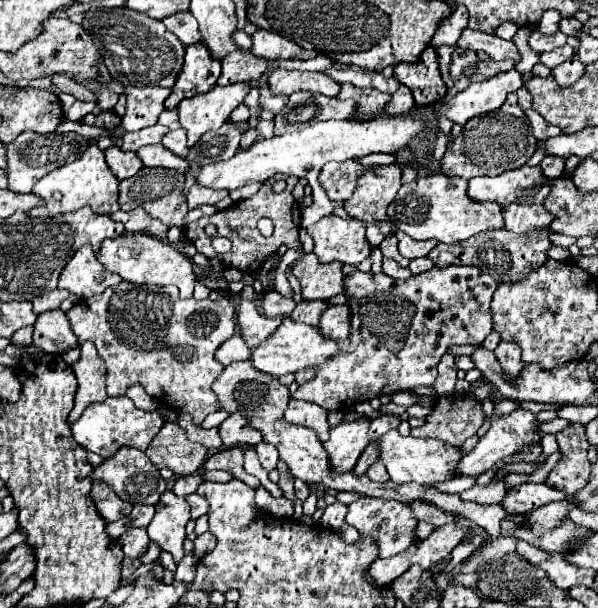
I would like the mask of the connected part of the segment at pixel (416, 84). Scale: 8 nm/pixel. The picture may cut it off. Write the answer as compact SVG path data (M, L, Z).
M434 50L430 56L428 62L420 58L420 62L398 64L394 68L394 78L410 88L416 106L432 106L446 94L446 84L438 70L438 56Z

